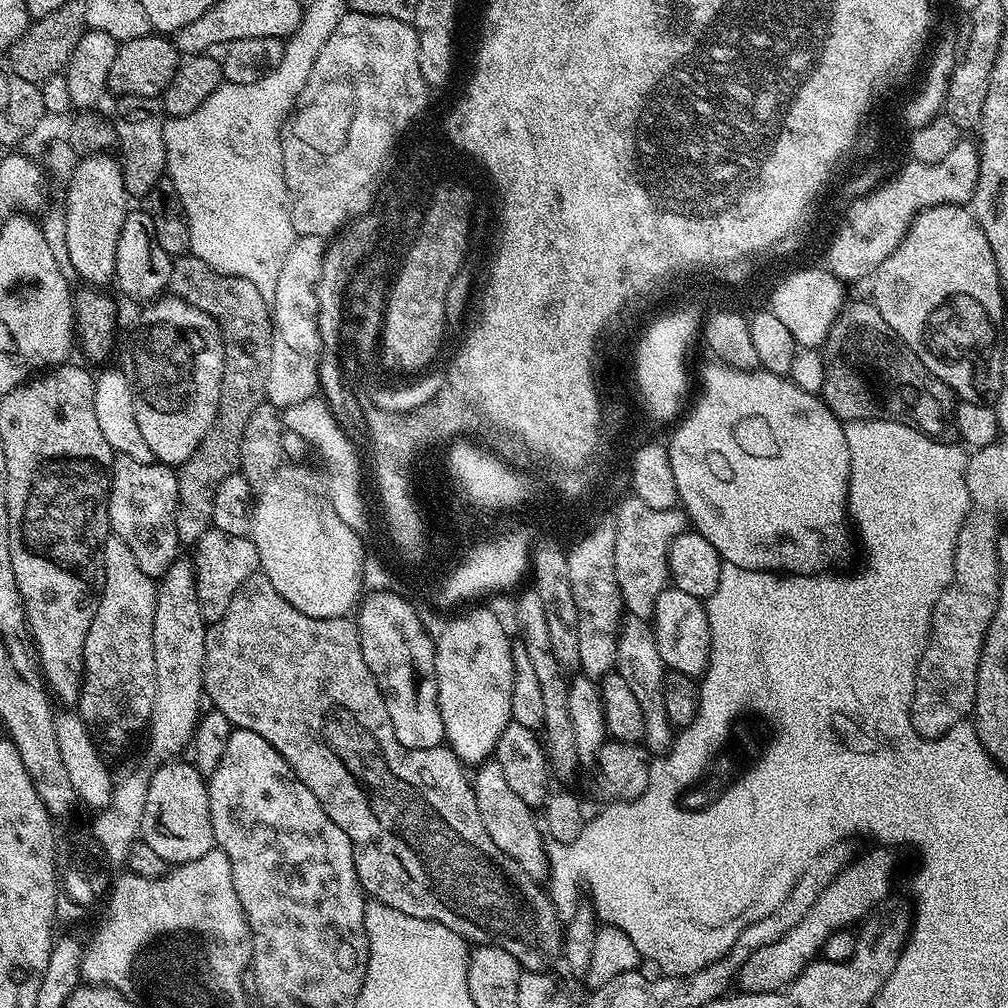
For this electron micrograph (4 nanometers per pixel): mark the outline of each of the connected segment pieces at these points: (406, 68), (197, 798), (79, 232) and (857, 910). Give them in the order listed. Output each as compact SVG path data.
M349 10L344 13L342 22L338 22L338 26L334 26L334 34L330 34L330 38L326 38L326 46L322 46L322 50L318 50L318 58L314 58L314 70L310 70L310 78L304 87L302 103L291 113L280 137L282 166L288 187L288 203L292 205L292 225L297 236L332 238L349 221L361 215L362 209L365 207L364 195L368 191L371 193L377 183L377 179L372 174L372 172L376 172L376 164L380 164L380 160L384 160L384 152L388 152L388 144L392 144L392 136L396 136L396 132L401 132L400 128L404 124L412 128L417 123L416 119L423 114L424 107L428 104L428 92L430 93L430 85L422 78L422 70L418 66L418 34L409 21L389 16L375 16L359 10Z
M176 758L165 762L152 772L152 781L146 794L146 810L140 831L142 839L158 854L175 866L202 858L216 844L210 824L208 785L192 762L183 764Z
M97 154L77 159L76 169L67 177L68 189L64 192L62 213L66 222L66 250L70 254L71 271L76 271L88 286L104 286L113 283L116 275L116 247L118 234L122 234L122 222L130 211L130 197L122 178L120 161L112 154Z
M876 846L873 849L873 852L868 852L865 856L857 855L848 867L819 889L820 896L814 906L806 910L806 918L802 918L798 926L793 926L787 934L782 934L778 942L770 942L770 946L762 946L762 950L754 950L754 954L746 958L738 973L738 984L741 984L739 987L743 991L777 992L779 988L785 988L807 964L817 959L829 937L835 932L843 932L859 925L864 917L885 903L884 899L892 888L896 860L888 853L891 851L887 847Z

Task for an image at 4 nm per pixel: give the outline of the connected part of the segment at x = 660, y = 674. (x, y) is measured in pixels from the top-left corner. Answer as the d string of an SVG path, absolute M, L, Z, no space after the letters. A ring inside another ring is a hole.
M629 615L621 623L616 642L615 671L620 672L622 678L626 678L626 683L630 686L634 698L638 698L638 706L642 706L644 747L652 754L667 752L674 739L674 725L666 714L666 702L662 702L666 669L662 654L658 650L653 625L645 617Z

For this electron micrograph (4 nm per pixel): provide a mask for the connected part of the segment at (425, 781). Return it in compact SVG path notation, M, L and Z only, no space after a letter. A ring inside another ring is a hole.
M262 574L251 576L236 591L230 602L230 610L226 610L223 618L216 624L207 625L204 694L209 701L212 699L211 707L225 715L233 729L254 730L254 734L266 738L266 742L270 742L270 746L274 746L274 750L278 750L278 754L286 758L294 774L309 788L314 798L322 802L322 810L326 810L326 814L330 814L330 818L334 818L334 822L338 822L342 830L346 830L346 838L350 838L352 843L354 866L360 879L360 886L369 897L391 908L400 908L402 914L436 920L473 945L493 944L504 948L510 954L514 954L516 961L528 970L543 969L544 955L547 954L548 948L561 947L562 921L556 914L551 895L545 889L543 892L540 889L543 887L532 880L530 874L526 874L526 870L522 870L522 866L518 866L518 862L510 858L510 854L502 854L502 850L494 846L490 834L486 834L486 826L482 826L482 814L478 814L478 802L474 798L472 782L469 773L464 773L466 768L462 761L447 746L414 750L398 742L398 734L394 734L394 722L390 722L390 713L386 710L382 690L378 690L378 682L370 674L366 658L362 658L362 642L355 619L348 616L310 618L294 610L294 606L290 606L290 602L286 602L286 598L282 598L282 594L274 590L274 586L270 586L270 578Z

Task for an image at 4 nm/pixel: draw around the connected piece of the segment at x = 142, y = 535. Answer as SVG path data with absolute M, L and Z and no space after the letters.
M117 455L112 461L112 478L108 490L108 526L111 535L117 536L126 546L130 546L130 554L134 554L134 562L142 574L159 578L170 570L170 566L181 555L182 545L176 529L176 511L178 510L178 478L177 469L167 464L138 462L129 456Z

